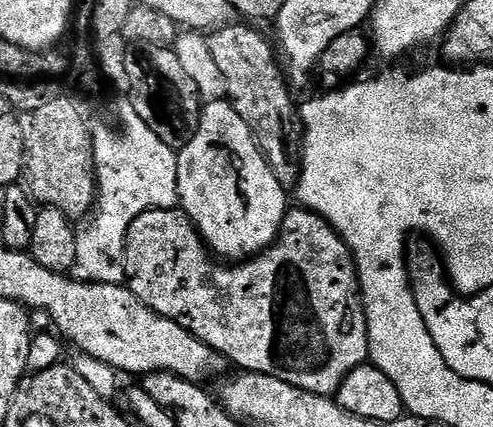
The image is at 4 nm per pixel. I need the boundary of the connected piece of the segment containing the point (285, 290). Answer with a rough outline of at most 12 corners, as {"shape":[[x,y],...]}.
{"shape":[[291,207],[219,262],[185,212],[126,232],[144,306],[333,397],[370,360],[354,254]]}

